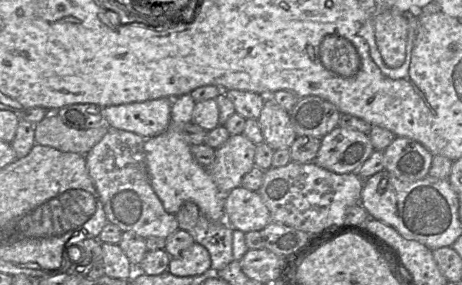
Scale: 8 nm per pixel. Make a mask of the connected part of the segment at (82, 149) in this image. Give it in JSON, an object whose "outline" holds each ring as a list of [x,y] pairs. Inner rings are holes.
{"outline":[[[48,109],[47,116],[35,124],[35,143],[63,152],[86,155],[108,132],[104,121],[89,129],[67,126],[58,116],[59,109]]]}

